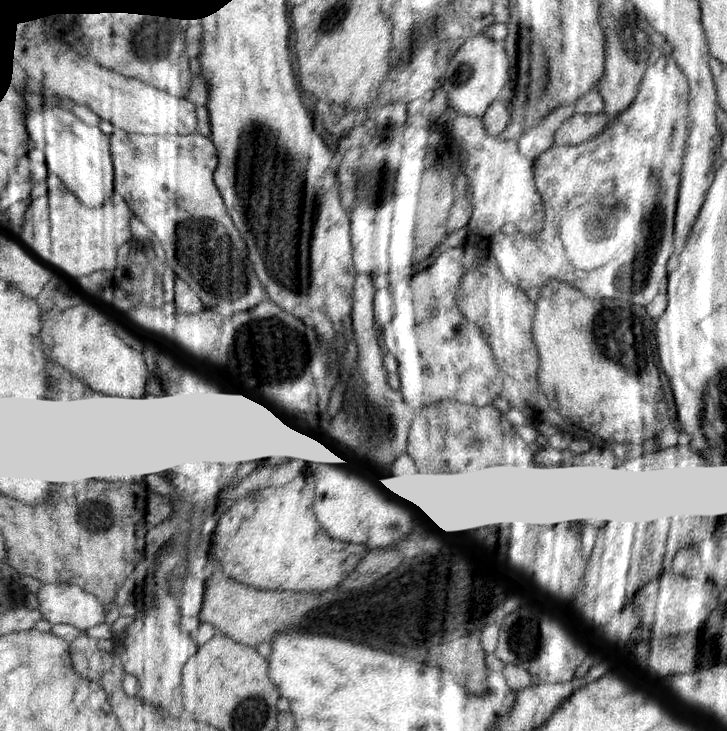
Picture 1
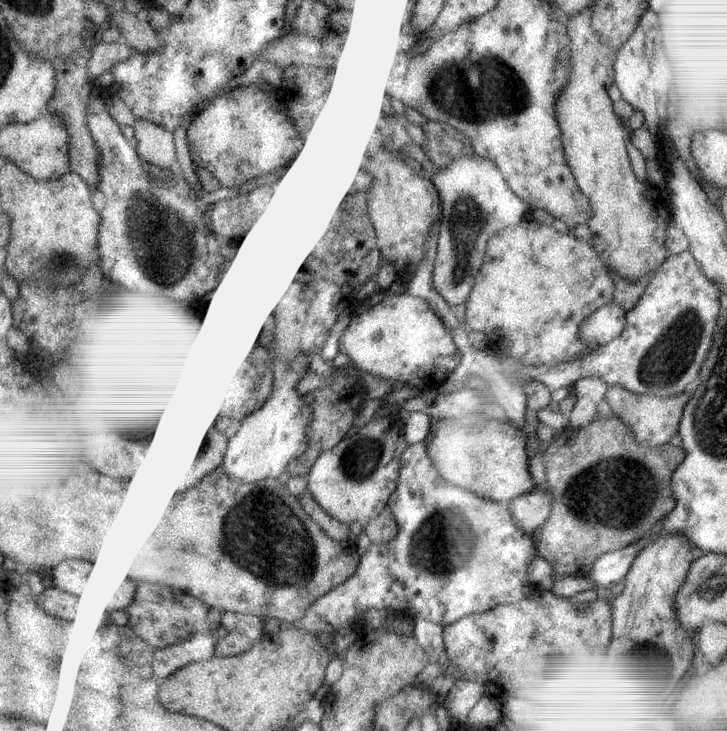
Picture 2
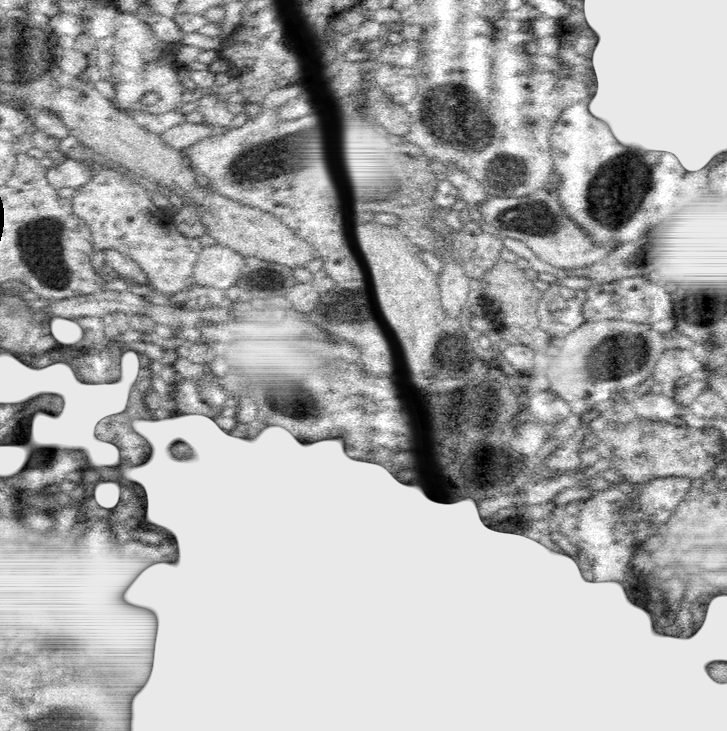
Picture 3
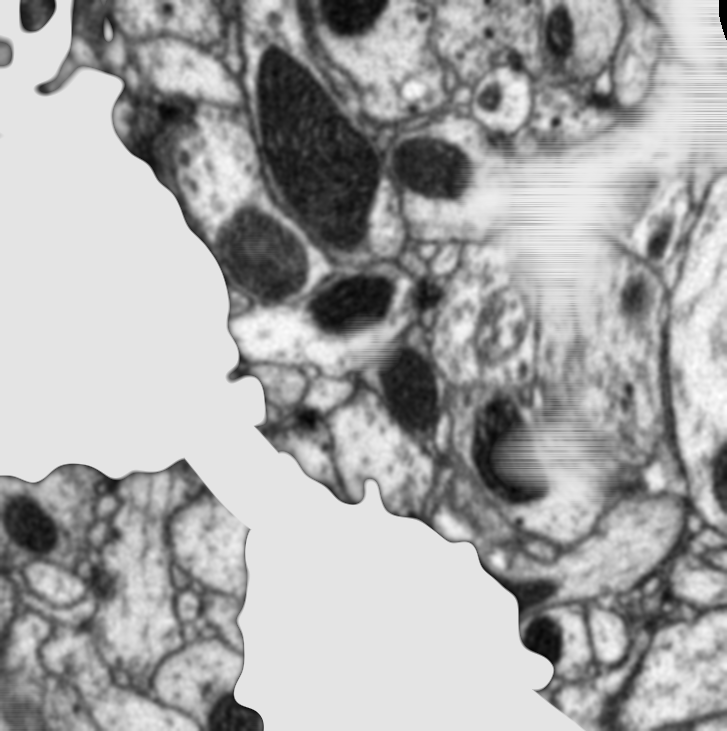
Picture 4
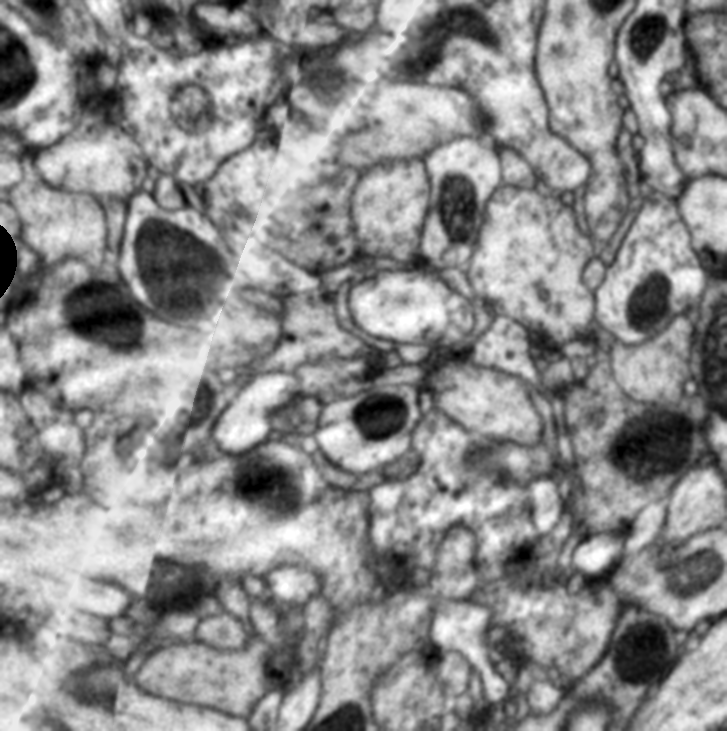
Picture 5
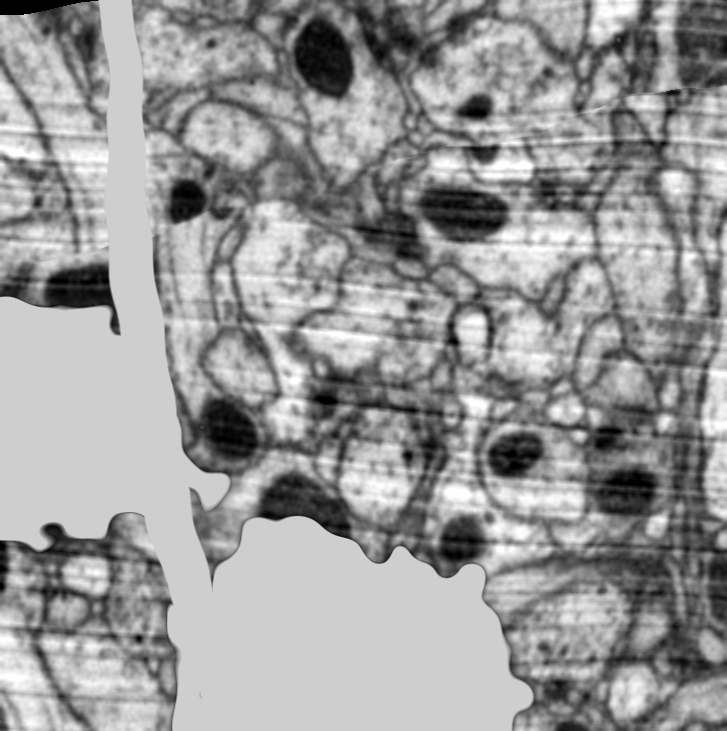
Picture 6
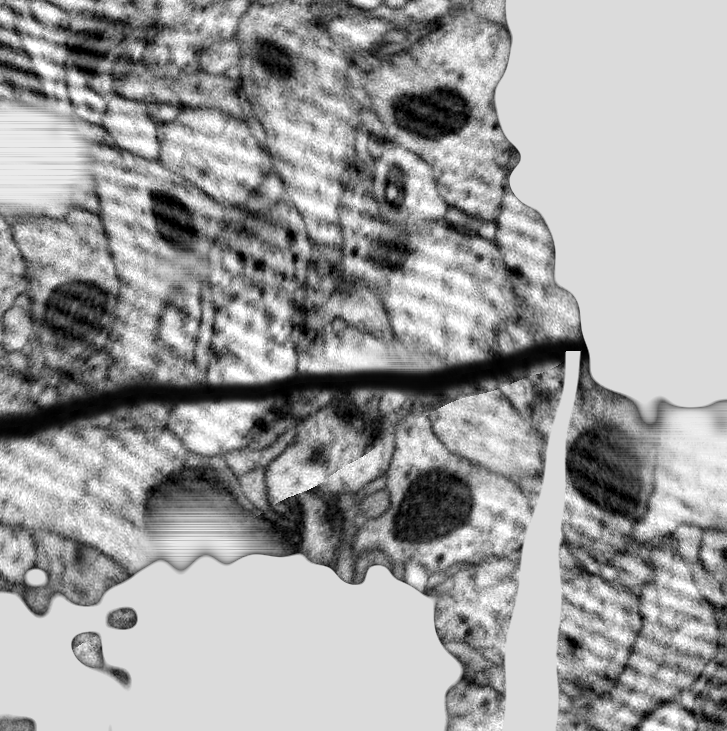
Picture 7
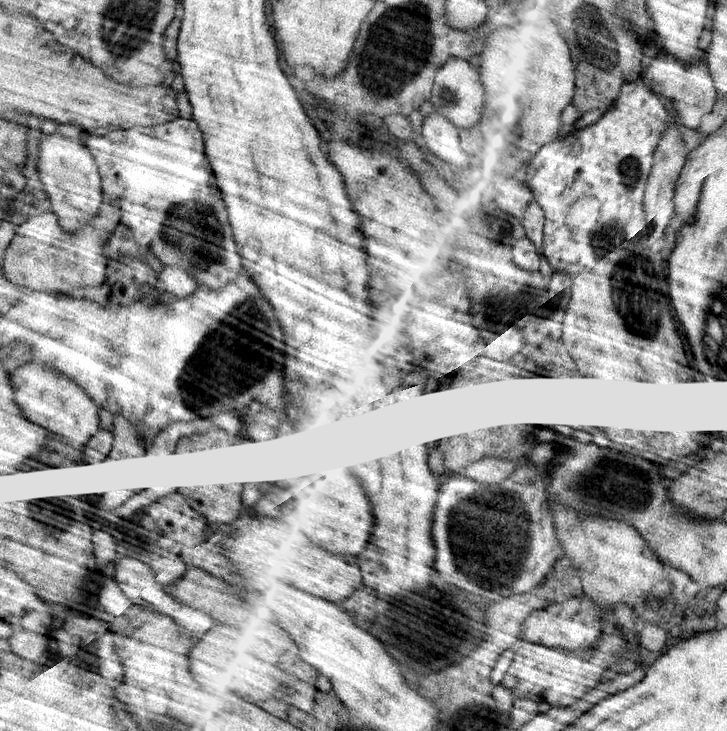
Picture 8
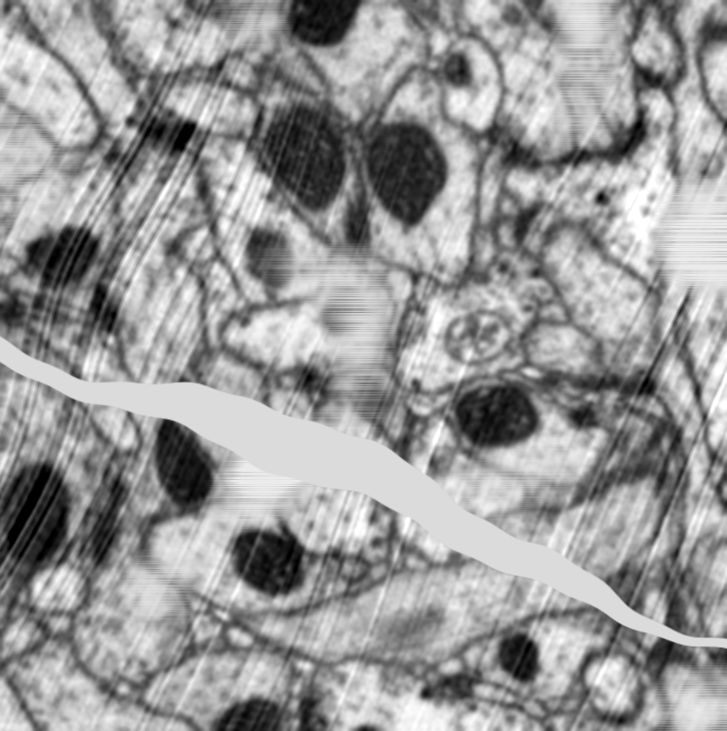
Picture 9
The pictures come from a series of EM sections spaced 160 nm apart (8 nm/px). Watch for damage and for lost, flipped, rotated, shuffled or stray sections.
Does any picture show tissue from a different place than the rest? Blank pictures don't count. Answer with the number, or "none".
3

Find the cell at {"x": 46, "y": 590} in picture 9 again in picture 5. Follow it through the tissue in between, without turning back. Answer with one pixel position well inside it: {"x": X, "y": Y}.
{"x": 109, "y": 601}

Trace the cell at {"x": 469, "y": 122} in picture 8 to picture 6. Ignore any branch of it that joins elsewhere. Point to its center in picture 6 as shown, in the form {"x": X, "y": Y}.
{"x": 498, "y": 151}

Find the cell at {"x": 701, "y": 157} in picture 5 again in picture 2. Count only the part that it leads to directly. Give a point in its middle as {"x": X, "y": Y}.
{"x": 723, "y": 161}

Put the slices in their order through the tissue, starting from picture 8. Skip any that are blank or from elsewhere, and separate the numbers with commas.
8, 1, 4, 9, 6, 7, 2, 5

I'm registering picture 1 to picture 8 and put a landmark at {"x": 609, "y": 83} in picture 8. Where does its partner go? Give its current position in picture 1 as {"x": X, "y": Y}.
{"x": 639, "y": 68}

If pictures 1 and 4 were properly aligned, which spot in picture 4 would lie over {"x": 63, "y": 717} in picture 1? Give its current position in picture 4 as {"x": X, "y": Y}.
{"x": 37, "y": 704}

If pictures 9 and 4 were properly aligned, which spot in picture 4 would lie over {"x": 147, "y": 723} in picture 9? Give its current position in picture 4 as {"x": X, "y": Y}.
{"x": 153, "y": 710}

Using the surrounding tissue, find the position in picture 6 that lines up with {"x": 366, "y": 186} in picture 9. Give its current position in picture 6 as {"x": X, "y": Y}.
{"x": 396, "y": 207}

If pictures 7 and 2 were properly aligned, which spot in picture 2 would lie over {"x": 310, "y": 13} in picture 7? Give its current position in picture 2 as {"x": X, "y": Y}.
{"x": 341, "y": 10}

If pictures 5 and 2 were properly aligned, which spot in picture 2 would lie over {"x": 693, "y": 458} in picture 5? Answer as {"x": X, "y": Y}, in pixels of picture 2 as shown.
{"x": 671, "y": 500}

